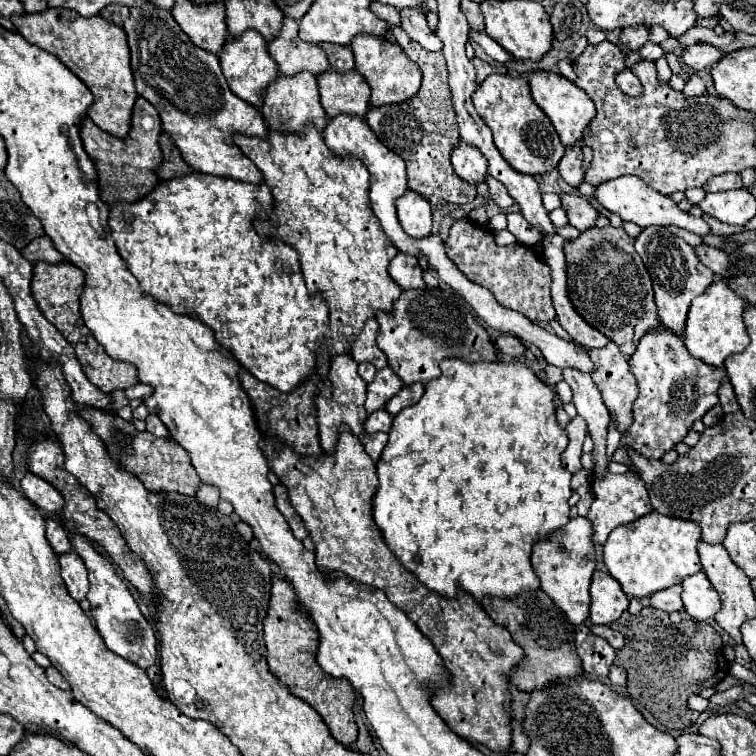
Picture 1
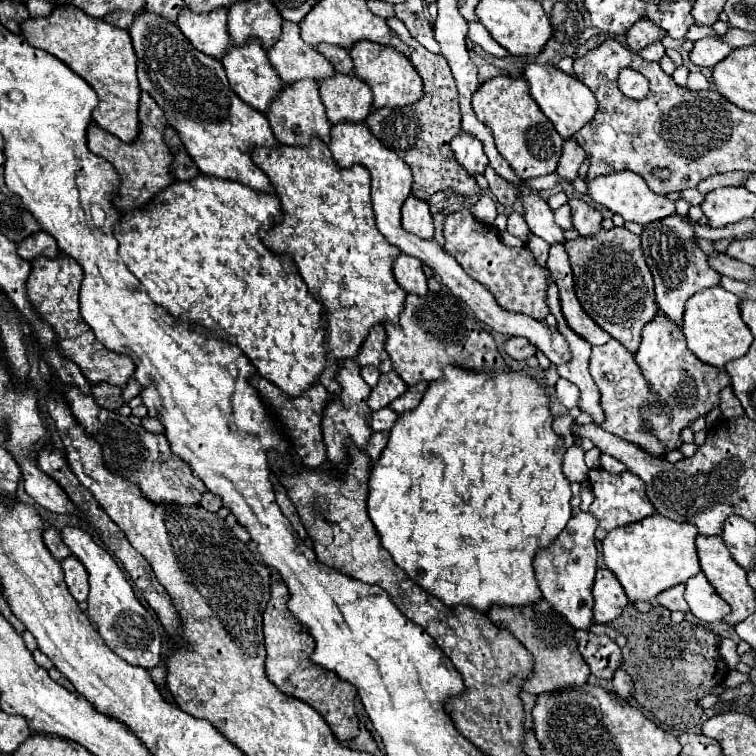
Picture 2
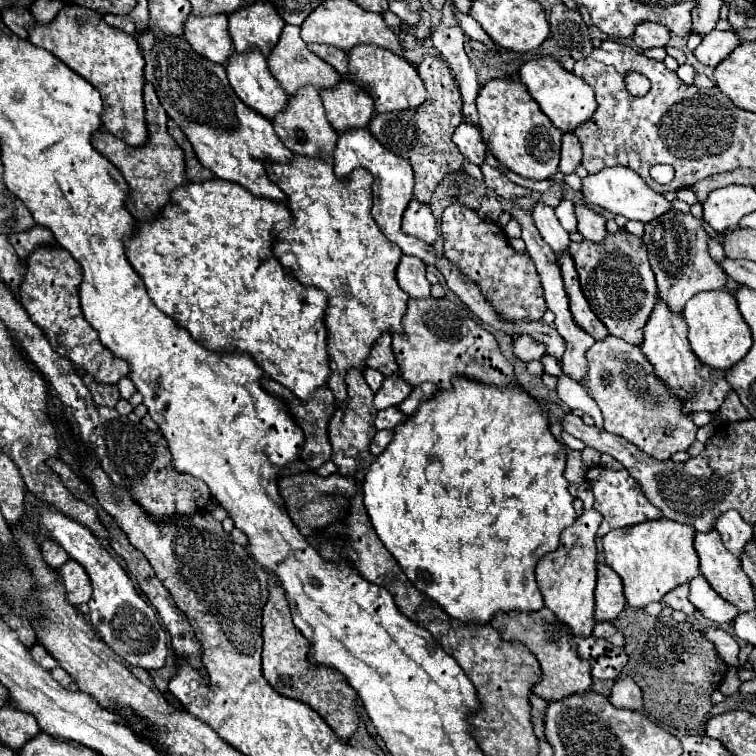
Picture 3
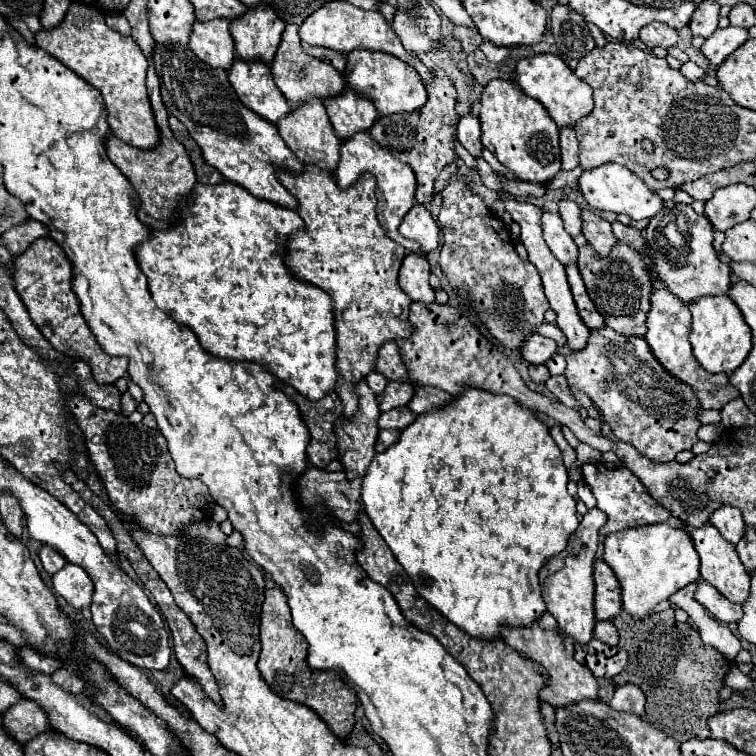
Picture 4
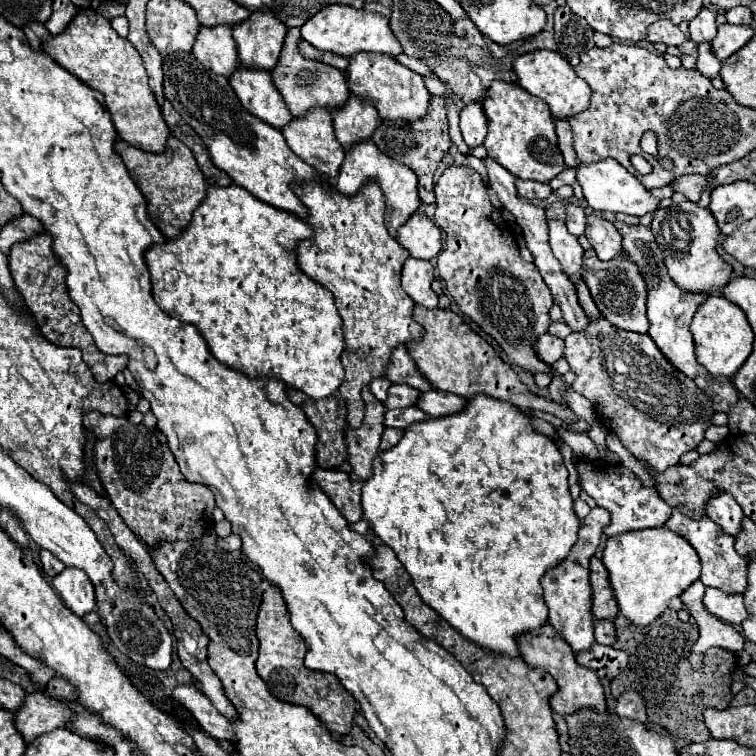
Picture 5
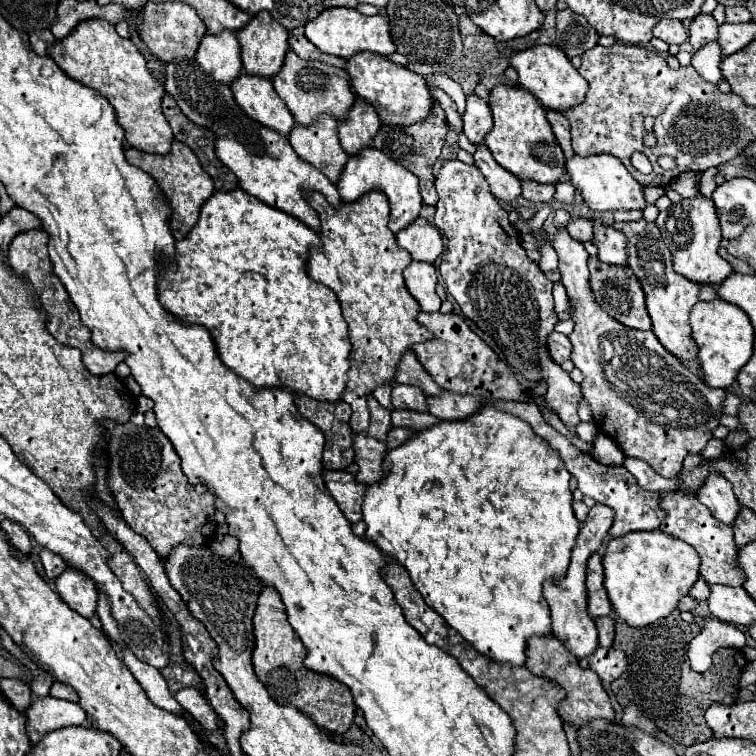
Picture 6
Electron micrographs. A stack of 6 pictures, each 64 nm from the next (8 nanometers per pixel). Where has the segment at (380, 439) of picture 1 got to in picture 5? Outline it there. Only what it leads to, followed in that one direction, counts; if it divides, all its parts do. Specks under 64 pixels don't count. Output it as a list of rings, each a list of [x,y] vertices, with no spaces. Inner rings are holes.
[[[386,428],[384,434],[382,434],[382,444],[380,444],[380,450],[388,450],[392,446],[398,444],[398,440],[404,436],[404,430],[398,430],[398,428]]]

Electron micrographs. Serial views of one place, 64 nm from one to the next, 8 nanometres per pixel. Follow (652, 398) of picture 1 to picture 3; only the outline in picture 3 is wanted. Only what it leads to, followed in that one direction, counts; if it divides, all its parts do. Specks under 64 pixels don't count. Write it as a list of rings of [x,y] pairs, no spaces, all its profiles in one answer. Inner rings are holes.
[[[660,298],[652,310],[652,316],[646,322],[642,352],[654,366],[656,376],[664,380],[666,386],[684,400],[684,412],[716,412],[724,404],[726,396],[732,392],[730,384],[726,382],[726,372],[704,366],[692,352],[688,344],[688,324],[684,320],[684,314],[672,312],[668,304],[664,304],[664,300]]]

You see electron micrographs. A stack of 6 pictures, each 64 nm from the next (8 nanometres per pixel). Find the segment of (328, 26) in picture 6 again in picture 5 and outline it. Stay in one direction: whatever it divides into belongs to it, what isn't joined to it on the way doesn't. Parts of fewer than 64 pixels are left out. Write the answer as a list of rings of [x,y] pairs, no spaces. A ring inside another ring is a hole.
[[[342,4],[326,6],[316,16],[312,16],[302,26],[302,38],[320,50],[328,50],[328,52],[334,52],[334,54],[346,56],[346,58],[360,52],[360,50],[388,54],[388,56],[398,56],[402,52],[400,42],[394,38],[392,30],[388,28],[386,16],[356,10],[352,6],[342,6]]]

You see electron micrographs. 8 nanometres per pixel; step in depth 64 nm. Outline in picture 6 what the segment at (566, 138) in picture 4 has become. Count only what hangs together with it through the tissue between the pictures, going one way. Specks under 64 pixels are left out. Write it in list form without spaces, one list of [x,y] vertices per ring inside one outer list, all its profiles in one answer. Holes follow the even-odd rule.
[[[546,110],[546,118],[548,118],[548,122],[554,130],[554,136],[556,136],[558,144],[564,150],[564,156],[570,158],[574,154],[574,150],[570,146],[570,124],[568,124],[568,120],[564,118],[562,112],[556,112],[556,110]]]

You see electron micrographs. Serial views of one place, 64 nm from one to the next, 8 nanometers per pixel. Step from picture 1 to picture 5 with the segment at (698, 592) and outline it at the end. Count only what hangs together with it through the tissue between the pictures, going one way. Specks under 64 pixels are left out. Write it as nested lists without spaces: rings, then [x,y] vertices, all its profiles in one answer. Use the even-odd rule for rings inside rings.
[[[706,588],[704,606],[710,614],[728,624],[742,624],[750,612],[744,604],[744,594],[726,594],[720,588]]]

